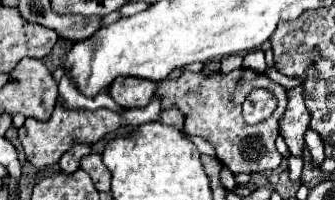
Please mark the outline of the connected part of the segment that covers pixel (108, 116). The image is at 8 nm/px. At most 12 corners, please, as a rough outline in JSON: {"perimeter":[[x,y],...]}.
{"perimeter":[[145,109],[65,111],[27,119],[19,141],[37,169],[59,163],[75,143],[93,145],[121,125],[159,119]]}

